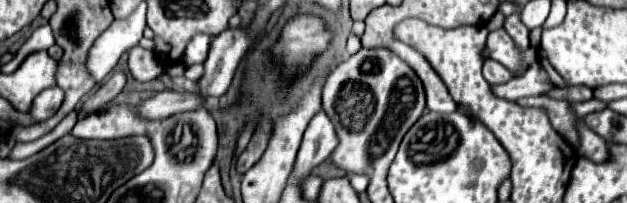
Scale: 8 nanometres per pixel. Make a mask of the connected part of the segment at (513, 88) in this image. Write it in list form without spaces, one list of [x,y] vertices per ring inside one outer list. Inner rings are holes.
[[[535,62],[533,66],[527,68],[527,72],[523,76],[513,78],[511,82],[507,82],[503,86],[491,86],[491,90],[495,90],[495,94],[499,94],[499,98],[517,100],[517,98],[523,98],[523,96],[547,94],[553,86],[555,84],[551,82],[545,68],[539,62]]]

